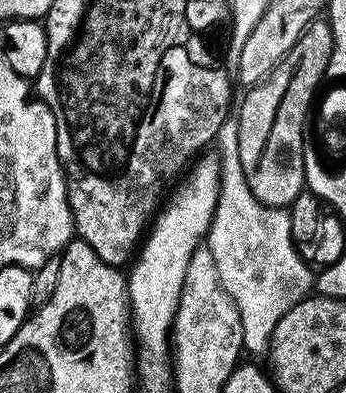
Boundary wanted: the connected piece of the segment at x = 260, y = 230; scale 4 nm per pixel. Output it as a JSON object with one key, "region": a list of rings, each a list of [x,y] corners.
{"region":[[[238,135],[225,136],[218,141],[219,201],[205,237],[205,246],[213,254],[213,262],[217,262],[221,286],[229,298],[233,298],[241,314],[244,349],[248,353],[266,353],[271,347],[271,335],[277,322],[312,291],[313,272],[311,276],[303,261],[306,259],[291,236],[290,211],[270,208],[256,198],[241,166]]]}

